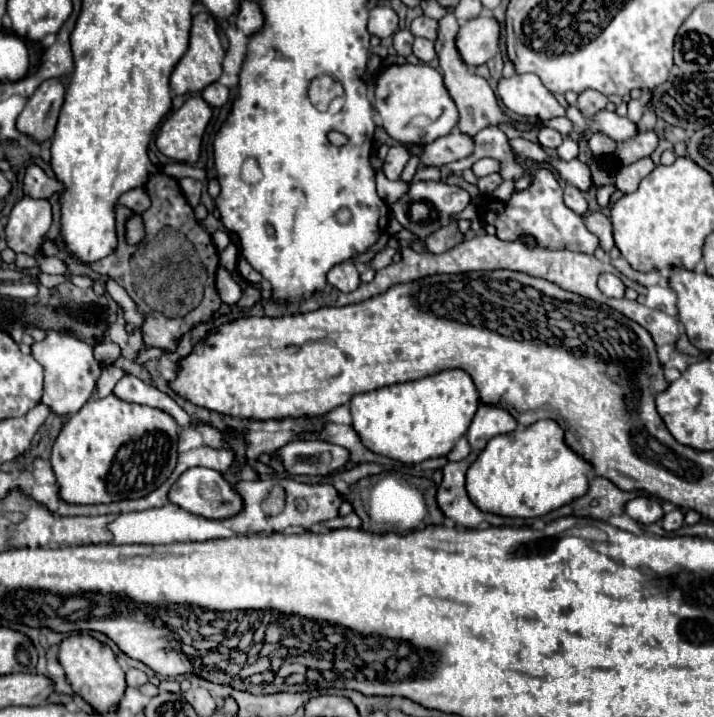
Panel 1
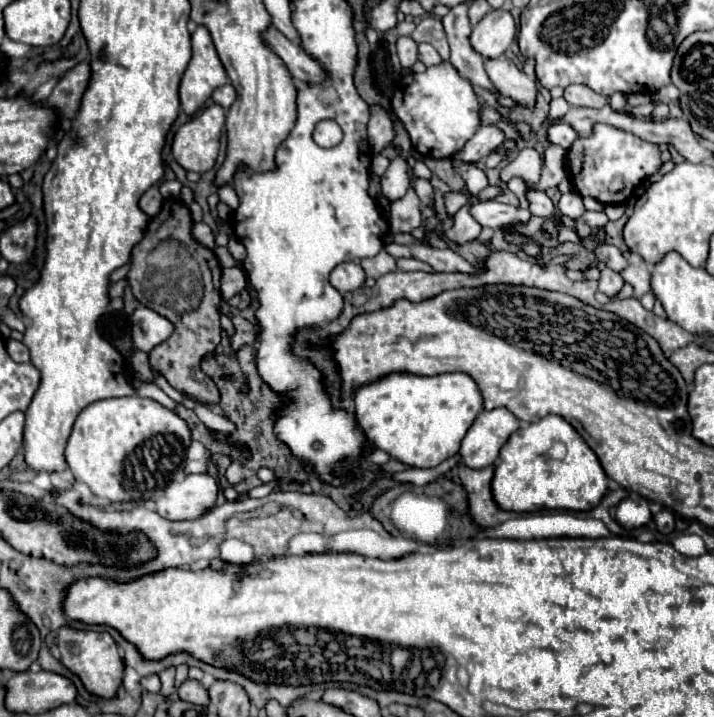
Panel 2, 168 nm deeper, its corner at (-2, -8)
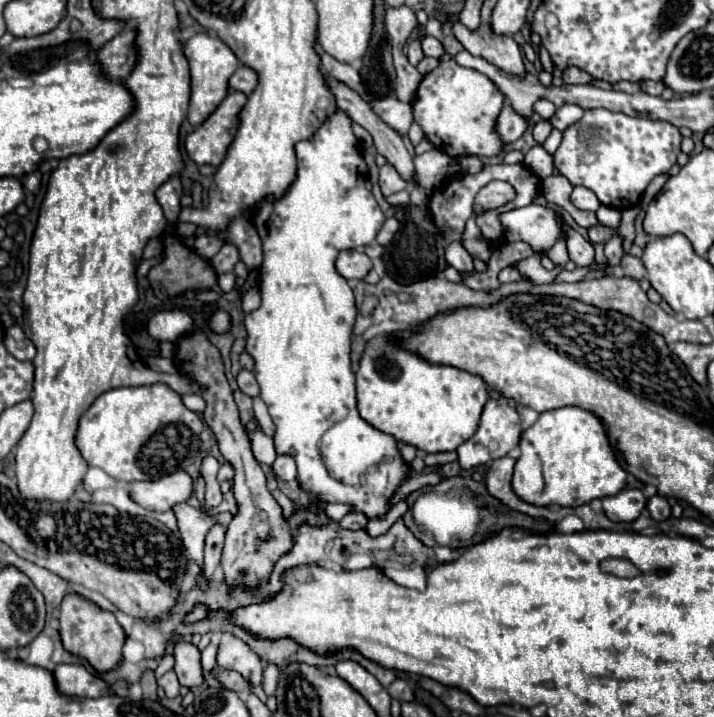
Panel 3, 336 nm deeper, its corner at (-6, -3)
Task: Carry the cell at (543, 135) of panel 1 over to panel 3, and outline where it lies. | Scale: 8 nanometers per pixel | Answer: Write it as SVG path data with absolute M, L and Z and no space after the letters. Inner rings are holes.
M565 103L561 107L557 107L555 115L551 117L551 125L557 129L567 129L567 125L573 125L575 121L579 121L579 117L583 117L583 109L575 103Z

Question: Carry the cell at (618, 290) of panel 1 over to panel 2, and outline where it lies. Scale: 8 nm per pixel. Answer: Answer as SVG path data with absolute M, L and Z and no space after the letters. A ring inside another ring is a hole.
M603 268L601 270L601 278L599 278L599 290L603 292L603 294L607 294L607 296L617 296L619 292L621 292L621 288L623 288L623 278L615 272L615 270L611 270L611 268Z

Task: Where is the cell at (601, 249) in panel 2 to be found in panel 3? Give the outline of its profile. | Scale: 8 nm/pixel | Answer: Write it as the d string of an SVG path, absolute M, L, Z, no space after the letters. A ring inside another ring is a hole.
M625 255L621 259L621 269L623 269L623 275L629 277L629 279L635 279L635 281L641 281L645 277L645 265L641 259L633 257L633 255Z

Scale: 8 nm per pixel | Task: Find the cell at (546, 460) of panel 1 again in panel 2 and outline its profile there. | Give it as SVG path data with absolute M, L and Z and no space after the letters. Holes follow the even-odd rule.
M549 414L525 430L513 432L499 452L491 494L507 512L593 510L607 492L607 476L585 440L563 418Z

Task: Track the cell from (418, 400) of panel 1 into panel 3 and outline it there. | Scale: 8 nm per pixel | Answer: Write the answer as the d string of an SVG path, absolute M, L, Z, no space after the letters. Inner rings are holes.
M383 333L367 341L357 371L359 415L375 429L415 445L419 451L455 451L479 425L481 409L489 399L487 385L469 371L429 363L401 347L399 339L395 333Z

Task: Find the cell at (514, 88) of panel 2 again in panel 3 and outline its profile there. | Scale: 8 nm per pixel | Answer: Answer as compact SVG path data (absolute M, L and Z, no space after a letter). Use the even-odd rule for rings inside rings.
M437 3L429 9L427 15L441 23L449 21L453 35L471 55L483 57L485 61L491 61L493 65L497 65L499 69L503 69L507 73L513 73L513 75L525 73L521 49L511 35L497 35L497 33L493 33L491 25L479 25L475 31L471 31L459 21L457 13L455 15L445 13L443 9L439 9Z

